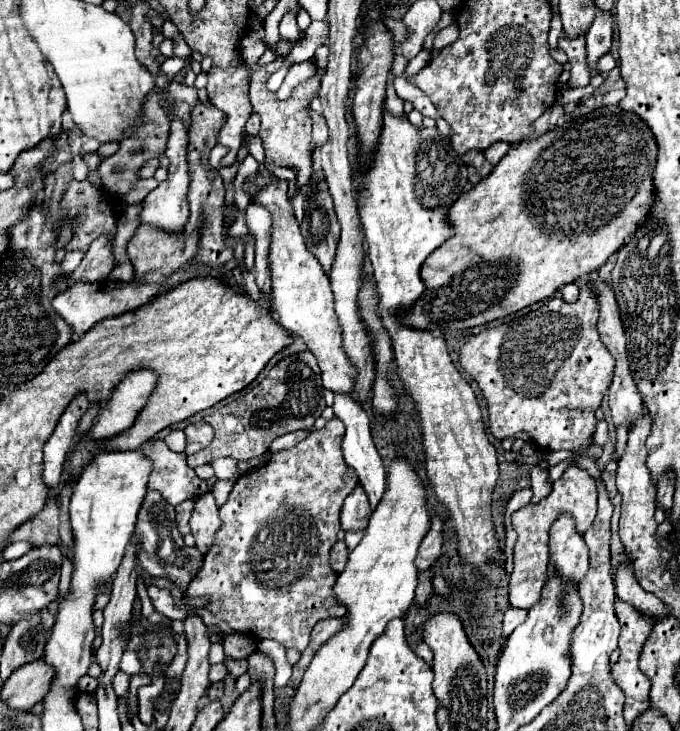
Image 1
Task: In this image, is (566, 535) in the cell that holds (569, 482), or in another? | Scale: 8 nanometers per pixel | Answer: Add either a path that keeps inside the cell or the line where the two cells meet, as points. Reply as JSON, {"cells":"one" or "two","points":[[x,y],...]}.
{"cells":"two","points":[[550,558],[550,527],[559,516],[570,514],[576,522],[576,529],[583,534]]}

